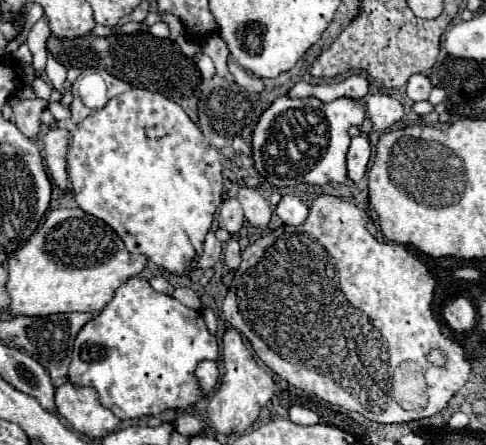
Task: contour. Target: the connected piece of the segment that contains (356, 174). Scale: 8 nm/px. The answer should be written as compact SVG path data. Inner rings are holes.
M356 136L352 138L350 150L348 150L348 178L352 178L354 182L360 182L366 166L370 160L370 144L366 136Z

